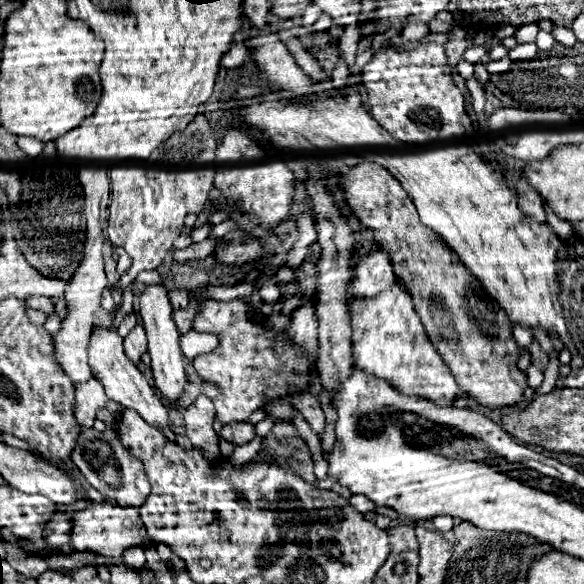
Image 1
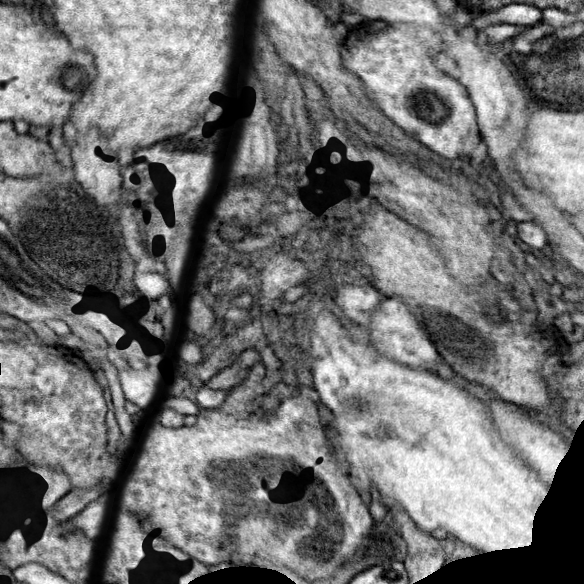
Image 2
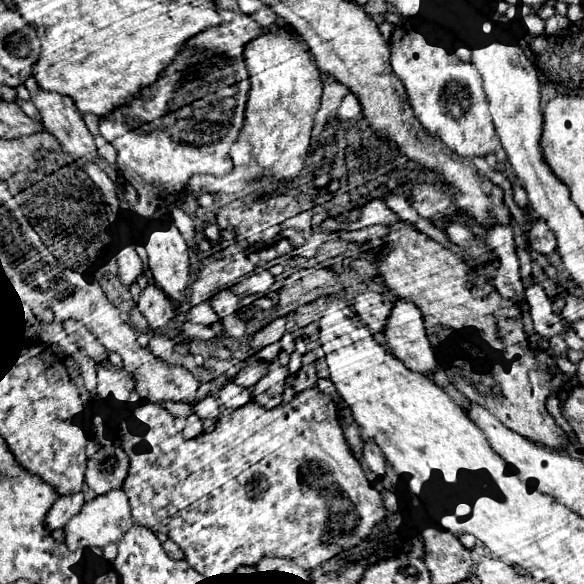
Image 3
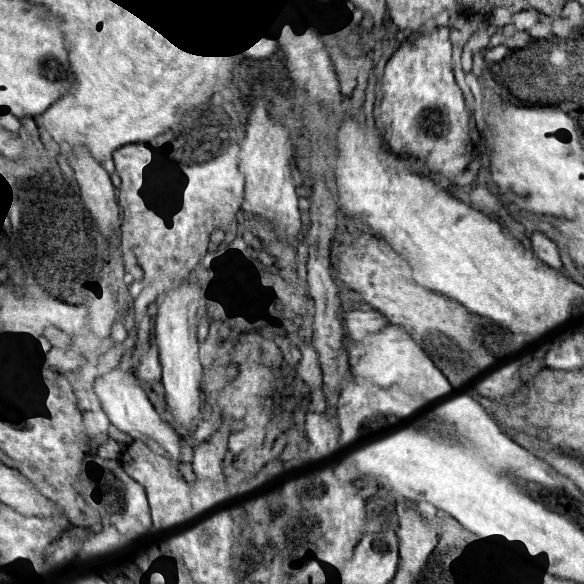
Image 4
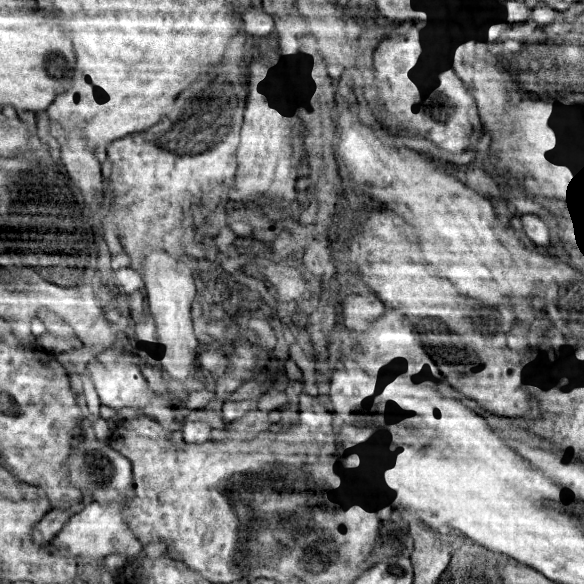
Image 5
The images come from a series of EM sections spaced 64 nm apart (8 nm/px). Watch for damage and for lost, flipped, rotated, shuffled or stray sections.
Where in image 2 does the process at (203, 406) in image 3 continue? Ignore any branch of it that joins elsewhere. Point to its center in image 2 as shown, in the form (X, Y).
(186, 407)

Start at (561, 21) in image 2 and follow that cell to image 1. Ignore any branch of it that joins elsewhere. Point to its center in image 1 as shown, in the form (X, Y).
(528, 34)

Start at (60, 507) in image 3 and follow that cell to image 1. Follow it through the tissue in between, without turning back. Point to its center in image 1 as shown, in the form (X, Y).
(59, 530)

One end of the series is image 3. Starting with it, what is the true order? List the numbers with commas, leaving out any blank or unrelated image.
3, 2, 5, 4, 1

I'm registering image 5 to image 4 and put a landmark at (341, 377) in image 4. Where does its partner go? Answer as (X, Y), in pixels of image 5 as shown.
(333, 366)

